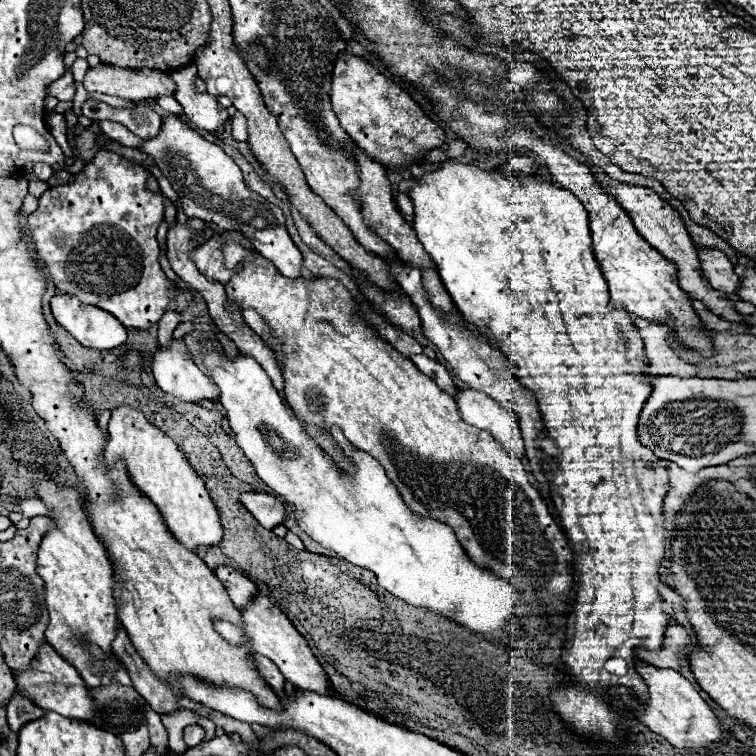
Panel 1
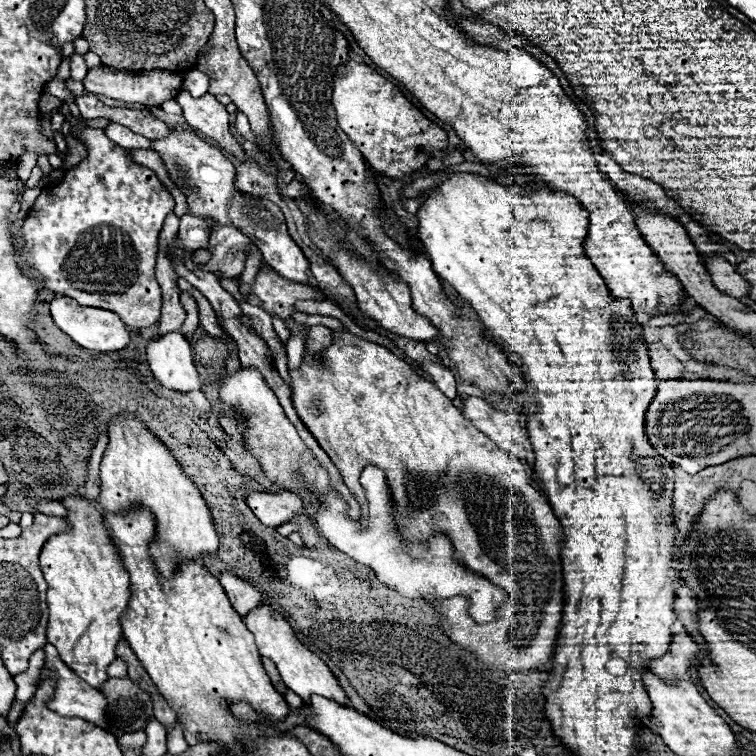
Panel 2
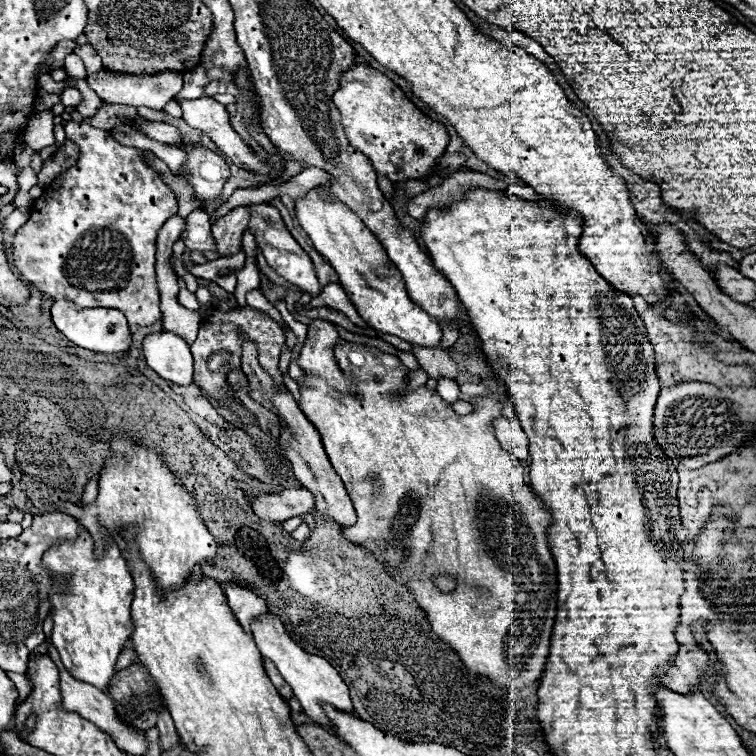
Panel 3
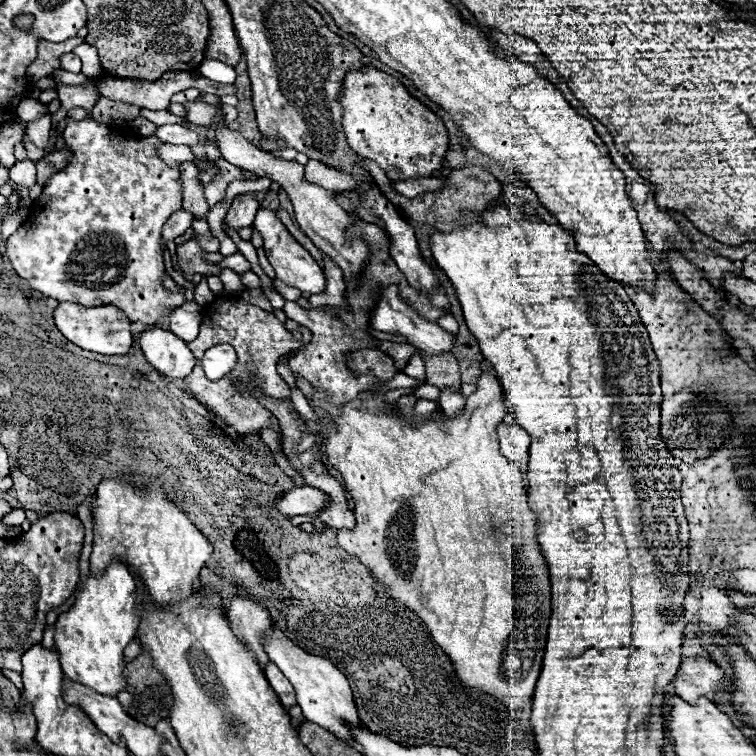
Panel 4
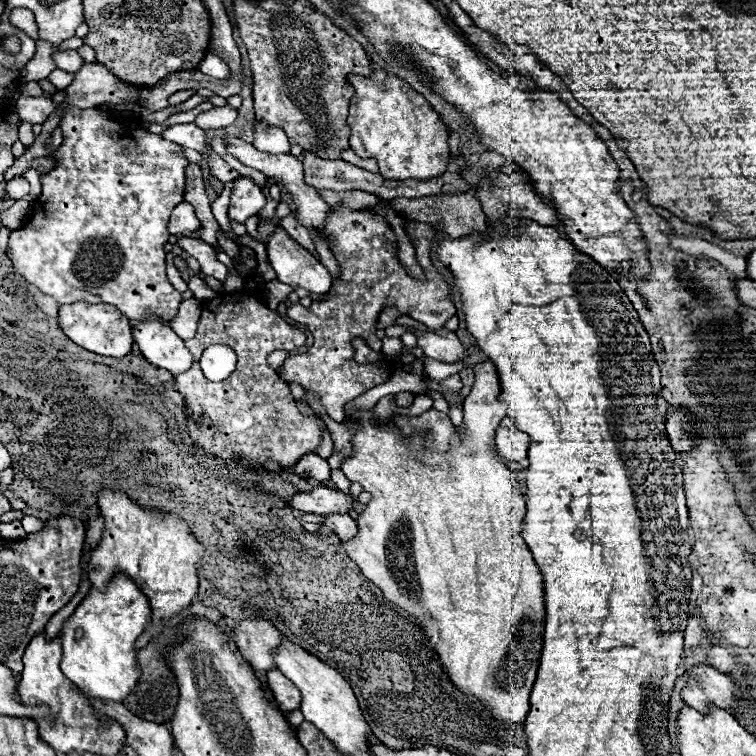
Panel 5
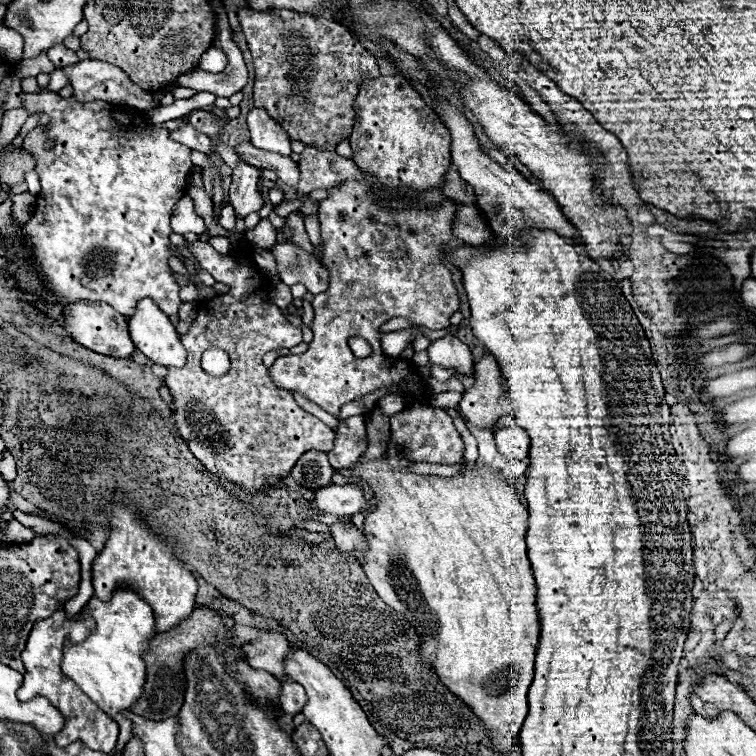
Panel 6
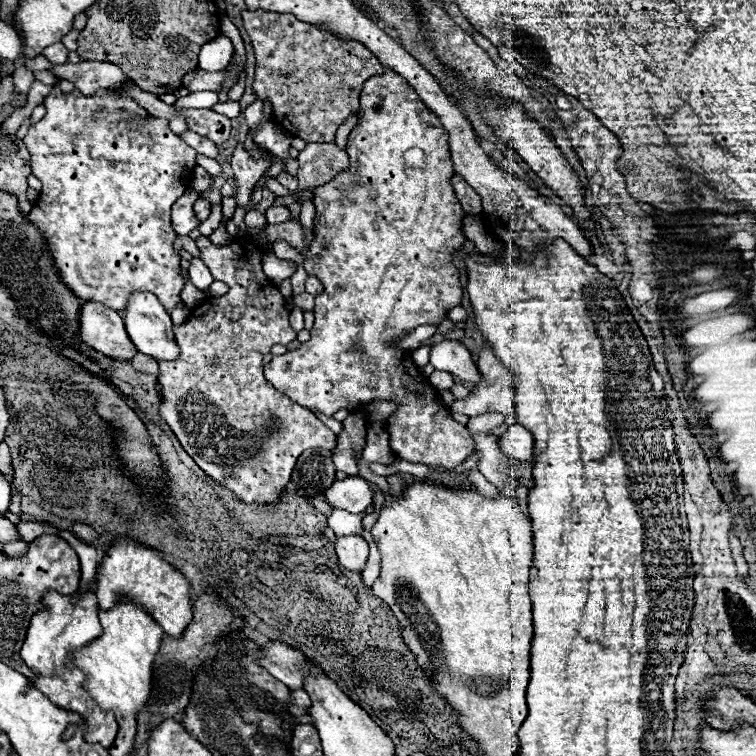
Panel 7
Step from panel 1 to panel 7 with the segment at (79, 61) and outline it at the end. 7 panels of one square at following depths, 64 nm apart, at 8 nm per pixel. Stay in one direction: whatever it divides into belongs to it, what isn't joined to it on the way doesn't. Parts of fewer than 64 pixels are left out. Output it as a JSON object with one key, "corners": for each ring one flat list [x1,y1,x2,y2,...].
{"corners":[[52,44,42,52,52,64,64,64,68,62,68,50,64,48,64,44]]}

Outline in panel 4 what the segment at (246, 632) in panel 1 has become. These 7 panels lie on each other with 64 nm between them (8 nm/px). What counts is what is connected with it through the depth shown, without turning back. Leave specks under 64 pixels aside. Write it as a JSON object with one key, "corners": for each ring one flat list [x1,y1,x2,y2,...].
{"corners":[[272,624,268,634,264,634,262,638,262,646,268,654,268,658,280,668,280,672,290,680,290,684,296,690,296,700,302,708,302,714,306,720,326,728,328,732,332,732,336,738,340,738,342,742,350,744,352,736,346,724,354,724,360,726,360,718,352,700,352,690,350,684,346,680,346,676,332,666,332,662,324,660,324,658,316,658,308,652,304,652,302,648,298,648,282,630,278,624]]}

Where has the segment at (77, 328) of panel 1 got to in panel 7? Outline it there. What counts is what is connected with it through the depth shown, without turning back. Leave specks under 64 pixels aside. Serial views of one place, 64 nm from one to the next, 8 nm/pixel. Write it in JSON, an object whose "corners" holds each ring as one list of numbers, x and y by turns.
{"corners":[[84,302,84,310,80,310,80,340,96,352,120,360,130,360,138,352,124,330,122,316,100,302]]}

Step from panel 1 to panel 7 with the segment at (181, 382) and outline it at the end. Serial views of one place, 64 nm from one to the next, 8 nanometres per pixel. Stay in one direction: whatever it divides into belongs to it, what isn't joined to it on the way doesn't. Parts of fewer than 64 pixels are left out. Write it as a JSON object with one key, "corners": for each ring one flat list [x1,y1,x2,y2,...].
{"corners":[[140,292,140,294,132,294,128,300,128,306,122,314,126,330,130,340,136,344,138,352,152,356,154,360,166,360,166,362,174,362,180,354,180,348,176,346,174,334,172,334,172,320,168,316,168,312,162,308,162,304,158,302,158,298,150,292]]}

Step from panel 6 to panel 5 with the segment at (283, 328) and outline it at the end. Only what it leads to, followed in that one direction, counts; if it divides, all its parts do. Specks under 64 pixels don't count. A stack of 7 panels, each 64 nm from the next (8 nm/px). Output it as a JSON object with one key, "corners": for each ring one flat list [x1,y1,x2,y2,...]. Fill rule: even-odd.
{"corners":[[180,238,180,240,178,240,178,246,180,246,186,254,190,254,192,258,198,260,202,274,214,276,214,278,218,278,220,282,226,280,226,272,228,272,228,270,226,270,226,266,224,266,222,262,216,260,216,256,214,256,216,250,214,250,212,246,208,246,208,244,202,242,202,240,196,240,196,238],[248,280,244,284,246,290,242,296,214,298,204,304,198,332,192,340,186,340,186,348,192,352,194,364,188,372,174,376,174,384,186,400,188,434,210,458,248,466,274,462,280,468,288,468,304,454,318,448,322,430,316,420,298,412,288,384,284,384,278,372,268,366,268,354,274,350,296,350,306,344,306,336,288,326,276,312,256,298,262,294,262,286],[212,344,228,344,238,356,236,370,222,382,206,380,198,366,202,352]]}

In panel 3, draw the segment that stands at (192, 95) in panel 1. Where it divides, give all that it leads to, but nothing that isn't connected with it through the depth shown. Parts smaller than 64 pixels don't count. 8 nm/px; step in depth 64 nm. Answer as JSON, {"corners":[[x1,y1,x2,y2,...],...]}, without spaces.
{"corners":[[202,96,198,100,180,100,178,104,184,110,182,118,188,122,188,126,208,134,232,164,246,170,256,170,260,174,270,172,268,164,260,160,232,130,226,106,210,96]]}

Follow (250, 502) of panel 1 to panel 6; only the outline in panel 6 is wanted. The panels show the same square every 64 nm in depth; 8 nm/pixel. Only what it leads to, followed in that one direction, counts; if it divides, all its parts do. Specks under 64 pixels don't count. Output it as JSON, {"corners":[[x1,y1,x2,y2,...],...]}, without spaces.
{"corners":[[354,484,324,486,324,490,316,490,314,500,310,502,314,510,334,514,334,516,358,514,366,504,368,502,364,500,362,488,356,488]]}

